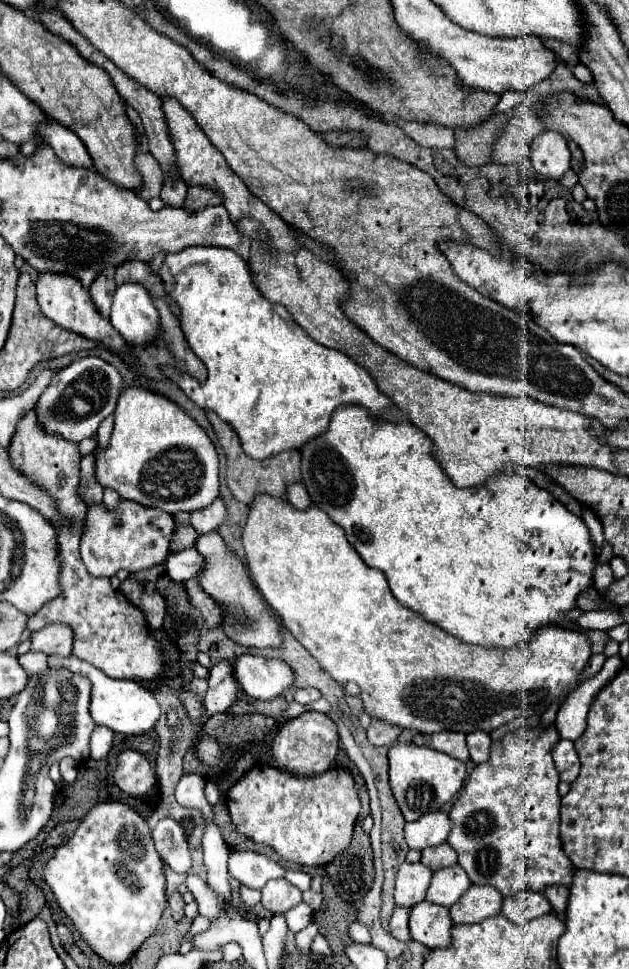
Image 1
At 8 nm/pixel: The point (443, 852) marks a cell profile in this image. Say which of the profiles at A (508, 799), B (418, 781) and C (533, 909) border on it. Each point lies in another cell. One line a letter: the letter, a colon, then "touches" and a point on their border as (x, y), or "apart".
A: touches (453, 849)
B: apart
C: apart

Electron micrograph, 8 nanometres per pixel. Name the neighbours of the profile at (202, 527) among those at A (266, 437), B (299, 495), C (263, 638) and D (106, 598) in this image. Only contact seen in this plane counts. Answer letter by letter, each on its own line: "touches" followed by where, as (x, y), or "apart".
A: apart
B: apart
C: touches (208, 532)
D: apart

